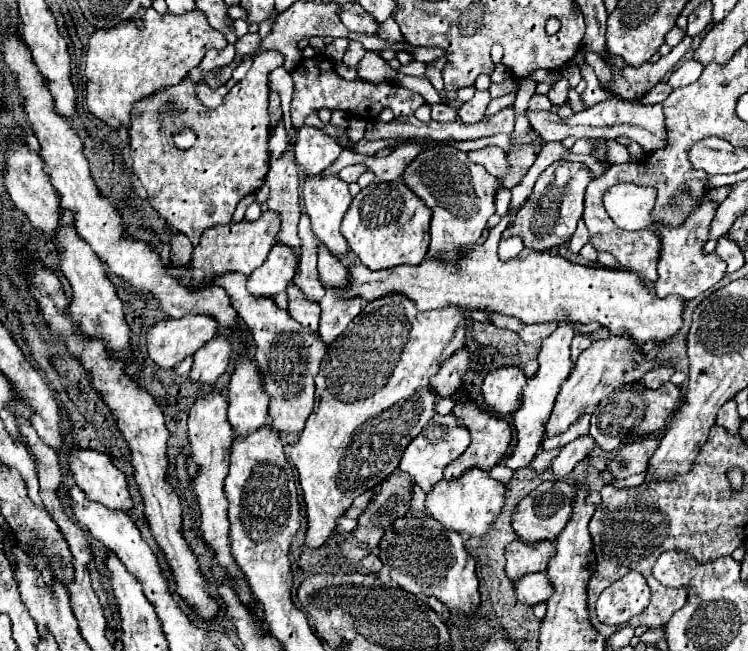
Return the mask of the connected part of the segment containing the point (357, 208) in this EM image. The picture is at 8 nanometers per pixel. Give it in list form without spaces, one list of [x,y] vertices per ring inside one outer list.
[[[373,182],[353,198],[351,208],[345,212],[341,234],[369,270],[387,270],[399,264],[423,262],[429,248],[429,222],[431,210],[403,182]]]

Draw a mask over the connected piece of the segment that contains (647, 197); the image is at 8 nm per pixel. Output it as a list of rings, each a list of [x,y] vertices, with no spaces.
[[[621,184],[607,190],[603,196],[605,210],[619,228],[641,230],[651,226],[651,210],[655,204],[655,190],[633,184]]]

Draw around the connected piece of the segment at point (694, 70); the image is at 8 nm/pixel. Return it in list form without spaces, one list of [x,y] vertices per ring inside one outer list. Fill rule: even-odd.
[[[687,60],[683,66],[679,66],[677,70],[673,70],[667,78],[667,86],[671,88],[681,88],[681,86],[687,86],[691,82],[695,82],[703,72],[703,66],[695,60]]]

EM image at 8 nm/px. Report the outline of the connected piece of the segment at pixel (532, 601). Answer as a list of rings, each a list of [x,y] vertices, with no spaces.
[[[529,574],[515,582],[515,592],[519,602],[535,606],[539,602],[547,602],[547,598],[551,598],[553,588],[545,574]]]

